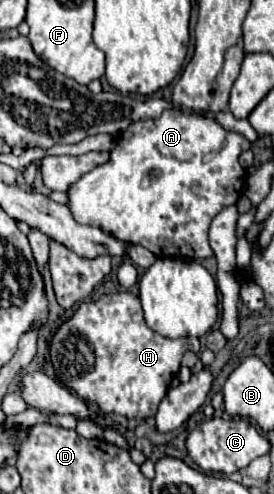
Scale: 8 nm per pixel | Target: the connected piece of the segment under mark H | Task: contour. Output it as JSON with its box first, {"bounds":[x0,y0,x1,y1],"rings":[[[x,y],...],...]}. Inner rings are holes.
{"bounds":[48,291,200,421],"rings":[[[118,291],[102,295],[98,301],[82,303],[74,315],[54,331],[50,339],[48,359],[54,365],[56,379],[74,391],[80,399],[86,399],[86,403],[98,405],[100,413],[116,413],[132,421],[142,421],[150,415],[156,415],[160,401],[166,397],[168,385],[180,369],[182,355],[190,349],[200,349],[200,341],[196,337],[168,339],[158,335],[144,321],[138,295],[132,295],[130,291]]]}

